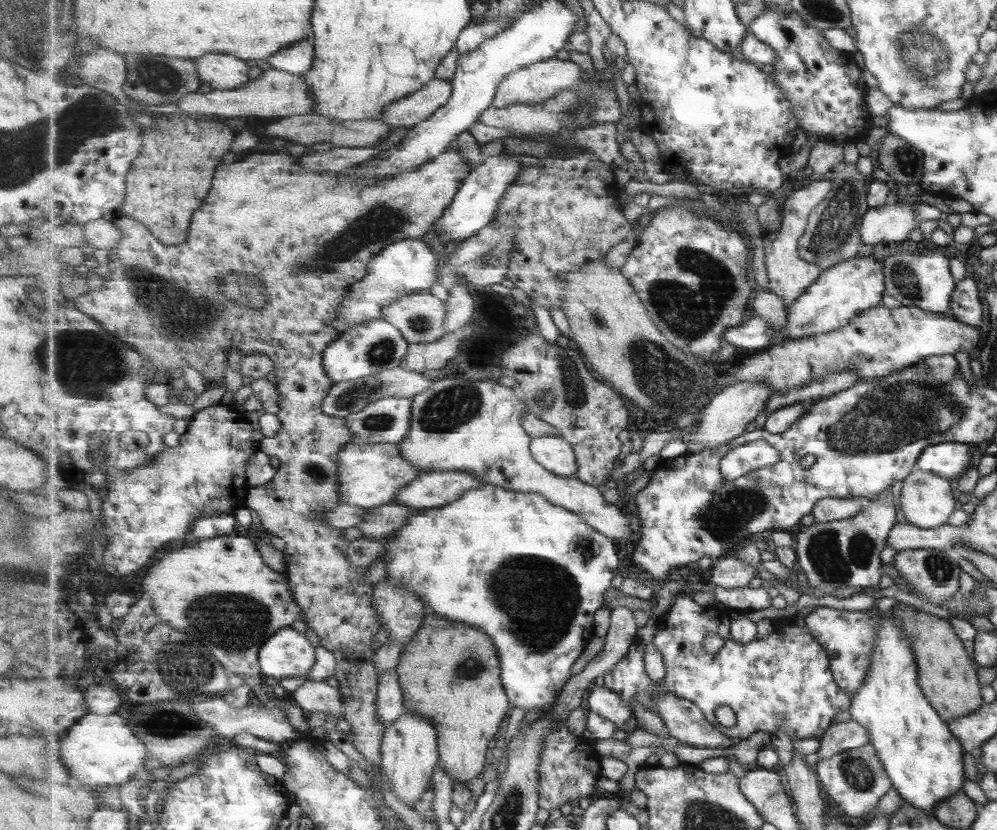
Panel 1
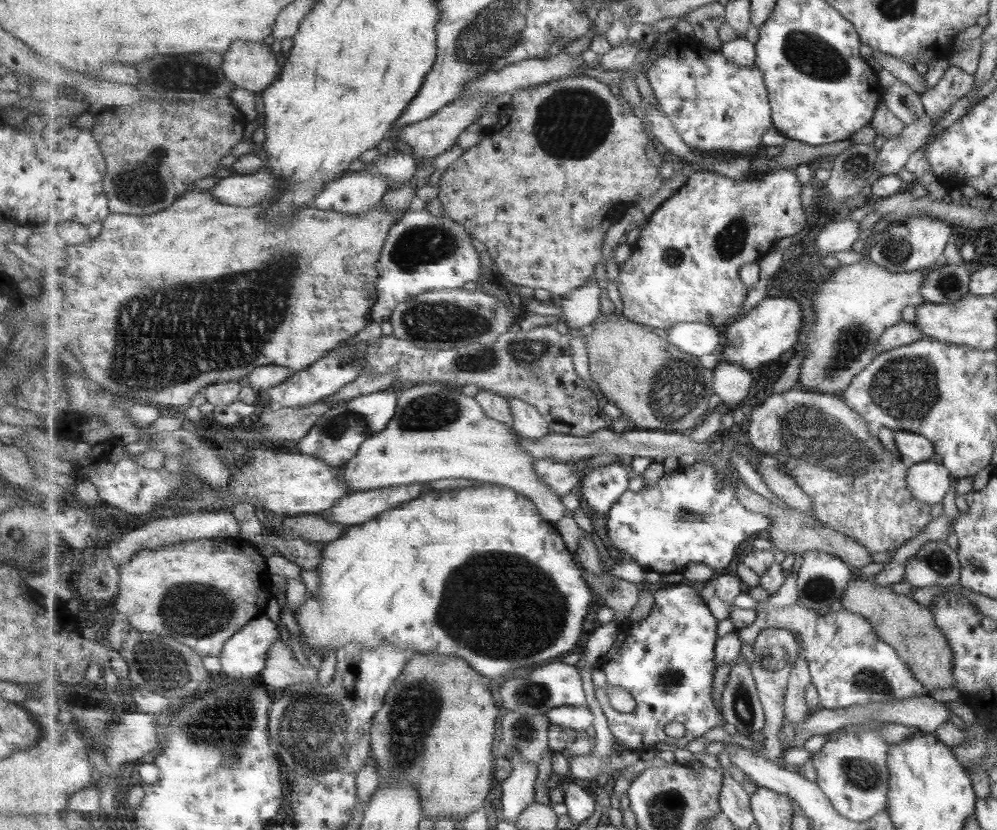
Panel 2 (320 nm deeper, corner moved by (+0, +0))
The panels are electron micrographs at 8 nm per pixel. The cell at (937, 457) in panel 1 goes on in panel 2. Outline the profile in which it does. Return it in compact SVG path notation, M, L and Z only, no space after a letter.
M894 431L893 442L898 454L907 465L926 461L934 452L930 439L911 431Z

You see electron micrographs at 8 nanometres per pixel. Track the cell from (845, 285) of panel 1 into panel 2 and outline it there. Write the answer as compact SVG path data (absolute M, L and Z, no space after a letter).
M784 296L767 297L743 318L727 325L723 347L719 348L720 359L745 370L766 366L771 360L779 360L787 350L798 347L801 324L801 304L797 300Z

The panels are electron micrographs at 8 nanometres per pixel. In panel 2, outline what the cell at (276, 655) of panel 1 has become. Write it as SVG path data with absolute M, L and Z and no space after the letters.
M265 614L248 623L226 643L219 657L221 670L232 678L253 680L261 676L271 645L285 637L283 624L279 626Z

